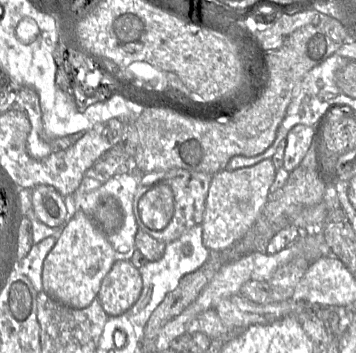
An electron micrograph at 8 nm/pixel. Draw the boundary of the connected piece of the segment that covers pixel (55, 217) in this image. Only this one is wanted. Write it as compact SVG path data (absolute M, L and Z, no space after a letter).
M50 185L32 188L32 205L36 217L50 227L61 227L65 223L64 197Z

